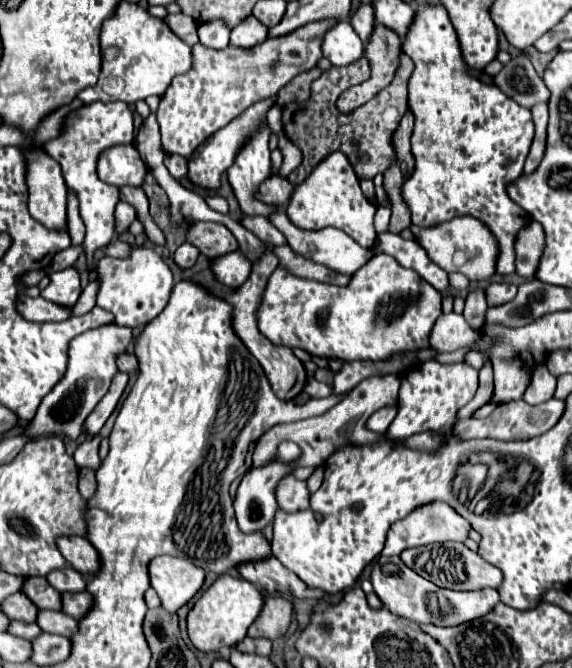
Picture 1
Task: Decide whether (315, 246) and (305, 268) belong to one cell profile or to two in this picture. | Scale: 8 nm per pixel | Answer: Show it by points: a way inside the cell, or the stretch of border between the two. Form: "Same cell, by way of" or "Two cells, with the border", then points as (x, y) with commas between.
Two cells, with the border (287, 244), (294, 250), (296, 255), (311, 259), (314, 263), (325, 265), (332, 271), (336, 271), (336, 273), (351, 276)

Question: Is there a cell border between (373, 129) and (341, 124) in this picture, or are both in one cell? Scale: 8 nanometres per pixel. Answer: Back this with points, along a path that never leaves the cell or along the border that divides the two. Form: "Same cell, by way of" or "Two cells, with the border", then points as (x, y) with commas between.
Same cell, by way of (359, 118)

